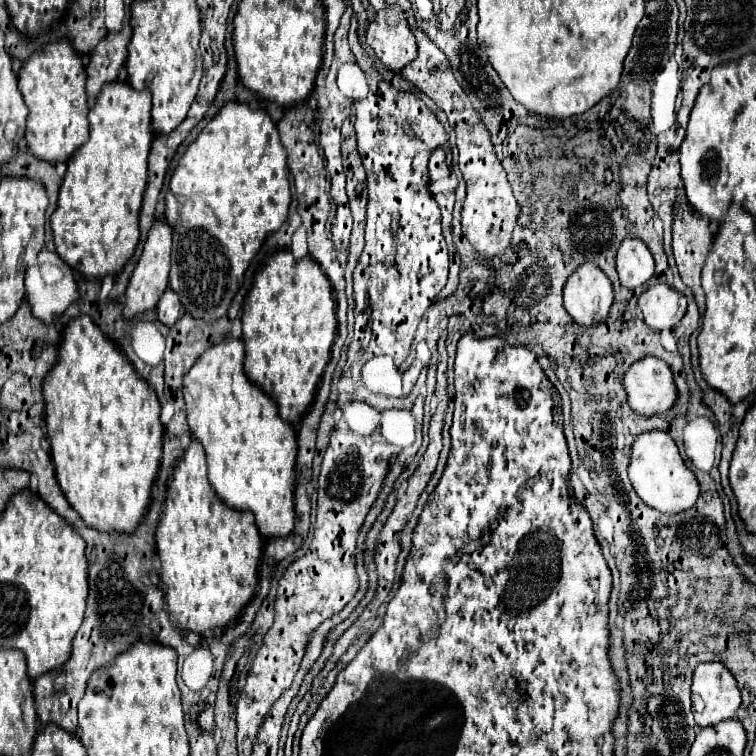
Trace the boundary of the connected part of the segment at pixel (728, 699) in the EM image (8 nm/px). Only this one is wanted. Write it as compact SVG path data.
M702 662L692 674L692 712L700 728L736 714L742 696L734 676L720 662Z

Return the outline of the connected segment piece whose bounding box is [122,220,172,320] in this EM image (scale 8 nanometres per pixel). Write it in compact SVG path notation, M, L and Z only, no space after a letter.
M156 220L154 228L150 230L150 236L144 244L144 252L142 258L130 278L128 290L126 290L126 302L124 302L124 318L132 320L134 316L138 316L140 312L152 310L160 296L164 294L164 290L168 288L168 272L170 272L170 244L172 244L172 228L164 222L164 220Z

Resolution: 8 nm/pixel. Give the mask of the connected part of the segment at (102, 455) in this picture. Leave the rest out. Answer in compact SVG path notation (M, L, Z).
M78 316L64 328L58 348L58 364L44 380L44 398L52 462L66 500L86 526L104 532L132 534L150 504L152 484L162 458L164 426L160 422L160 402L156 392L138 376L132 364L124 360L116 344L102 334L90 316Z

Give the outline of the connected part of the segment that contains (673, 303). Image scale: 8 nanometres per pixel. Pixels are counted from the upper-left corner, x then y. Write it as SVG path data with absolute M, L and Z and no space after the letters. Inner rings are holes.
M654 284L646 288L638 296L638 306L642 310L644 322L654 330L672 330L686 314L684 294L666 284Z

